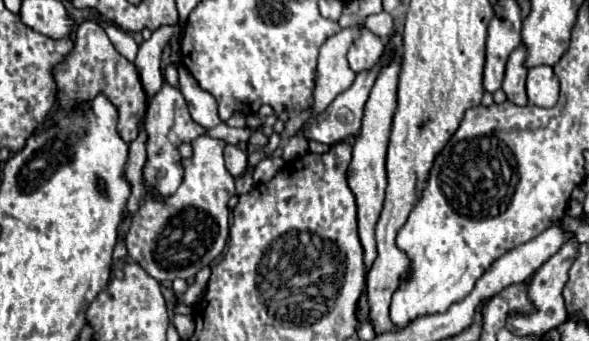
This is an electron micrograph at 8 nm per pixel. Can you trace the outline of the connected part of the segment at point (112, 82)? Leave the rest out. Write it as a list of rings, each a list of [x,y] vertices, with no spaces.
[[[82,22],[76,28],[76,44],[74,52],[60,64],[54,72],[56,84],[58,84],[58,100],[62,108],[70,108],[74,102],[92,100],[98,92],[104,92],[110,102],[118,108],[120,120],[118,120],[118,132],[124,136],[124,140],[132,142],[138,134],[138,120],[146,112],[146,94],[140,84],[140,76],[136,72],[136,66],[128,62],[124,56],[116,52],[112,42],[108,40],[104,28],[96,22]]]

